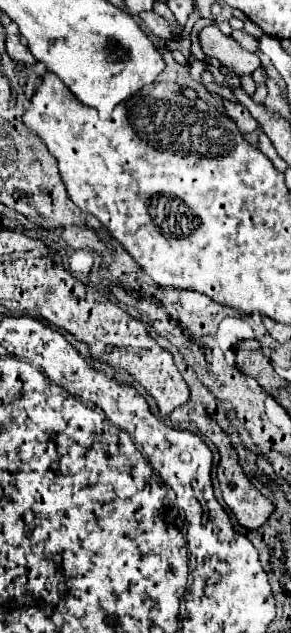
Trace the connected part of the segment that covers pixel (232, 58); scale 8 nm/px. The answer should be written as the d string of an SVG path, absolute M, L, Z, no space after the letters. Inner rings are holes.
M207 26L199 32L201 48L207 56L219 60L229 70L237 72L239 76L249 76L255 68L261 66L259 56L243 50L231 36L225 36L217 26Z

